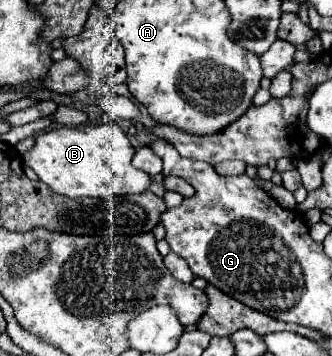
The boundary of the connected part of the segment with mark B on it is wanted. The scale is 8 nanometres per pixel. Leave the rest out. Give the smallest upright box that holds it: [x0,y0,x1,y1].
[24,123,150,199]

